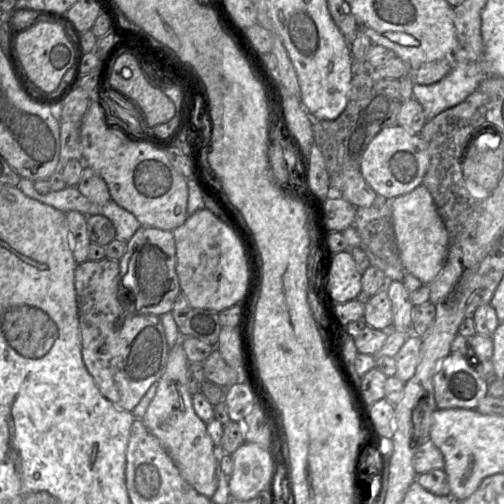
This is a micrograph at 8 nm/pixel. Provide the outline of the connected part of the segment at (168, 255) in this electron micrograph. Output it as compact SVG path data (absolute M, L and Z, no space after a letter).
M141 225L126 243L126 251L118 263L117 298L125 313L161 316L172 311L175 299L181 292L172 231Z

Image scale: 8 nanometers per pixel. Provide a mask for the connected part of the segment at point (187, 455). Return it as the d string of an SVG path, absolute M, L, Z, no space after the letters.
M182 342L176 343L169 351L165 371L158 380L158 389L142 422L166 449L183 479L198 493L211 498L218 486L215 445L207 431L207 424L198 417L193 408L193 395L187 385L189 363Z

